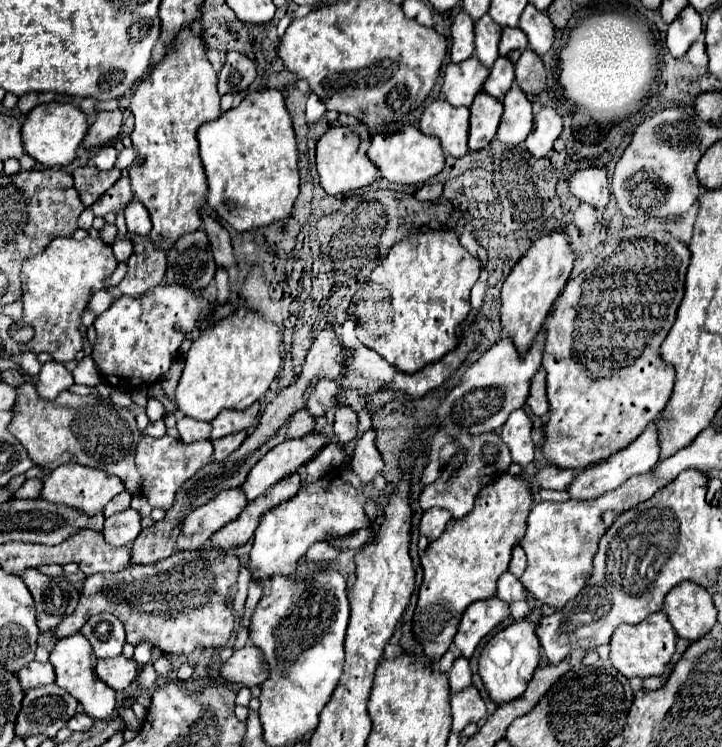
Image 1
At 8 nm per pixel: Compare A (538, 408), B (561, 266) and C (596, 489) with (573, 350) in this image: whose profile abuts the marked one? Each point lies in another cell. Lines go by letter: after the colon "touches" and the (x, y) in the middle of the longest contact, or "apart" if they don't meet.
A: touches (546, 390)
B: touches (552, 306)
C: touches (622, 448)

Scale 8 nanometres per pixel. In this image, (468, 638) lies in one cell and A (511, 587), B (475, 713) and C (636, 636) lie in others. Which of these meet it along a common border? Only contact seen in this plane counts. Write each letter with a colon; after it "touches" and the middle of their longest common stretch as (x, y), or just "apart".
A: touches (501, 599)
B: apart
C: apart

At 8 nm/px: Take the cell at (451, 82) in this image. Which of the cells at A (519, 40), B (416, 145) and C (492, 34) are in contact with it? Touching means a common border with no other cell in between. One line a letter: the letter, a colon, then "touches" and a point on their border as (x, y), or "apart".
A: apart
B: apart
C: touches (481, 62)

